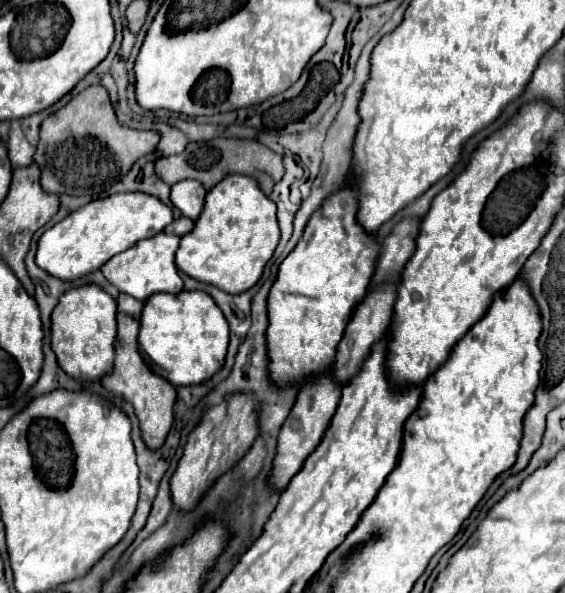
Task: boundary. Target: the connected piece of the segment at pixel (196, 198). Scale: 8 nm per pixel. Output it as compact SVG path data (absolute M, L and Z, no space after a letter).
M182 180L182 182L176 182L172 186L172 192L170 192L170 200L172 204L188 218L196 220L202 212L202 206L204 206L204 196L206 196L206 190L204 186L198 182L198 180Z

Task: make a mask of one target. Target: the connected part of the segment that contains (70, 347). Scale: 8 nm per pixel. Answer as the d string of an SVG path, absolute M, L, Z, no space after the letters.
M84 284L72 288L60 296L52 312L52 350L58 358L60 368L76 380L98 380L108 374L108 366L112 366L112 346L116 338L116 300L104 292L96 284Z

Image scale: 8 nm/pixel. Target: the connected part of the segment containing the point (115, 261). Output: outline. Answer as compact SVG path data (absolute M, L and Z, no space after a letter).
M160 232L152 238L136 242L132 248L116 254L100 270L108 278L108 282L112 282L120 292L130 294L142 302L148 296L152 296L154 292L178 294L182 290L182 278L180 278L178 268L174 264L174 252L178 250L178 242L180 242L180 238L176 234Z

